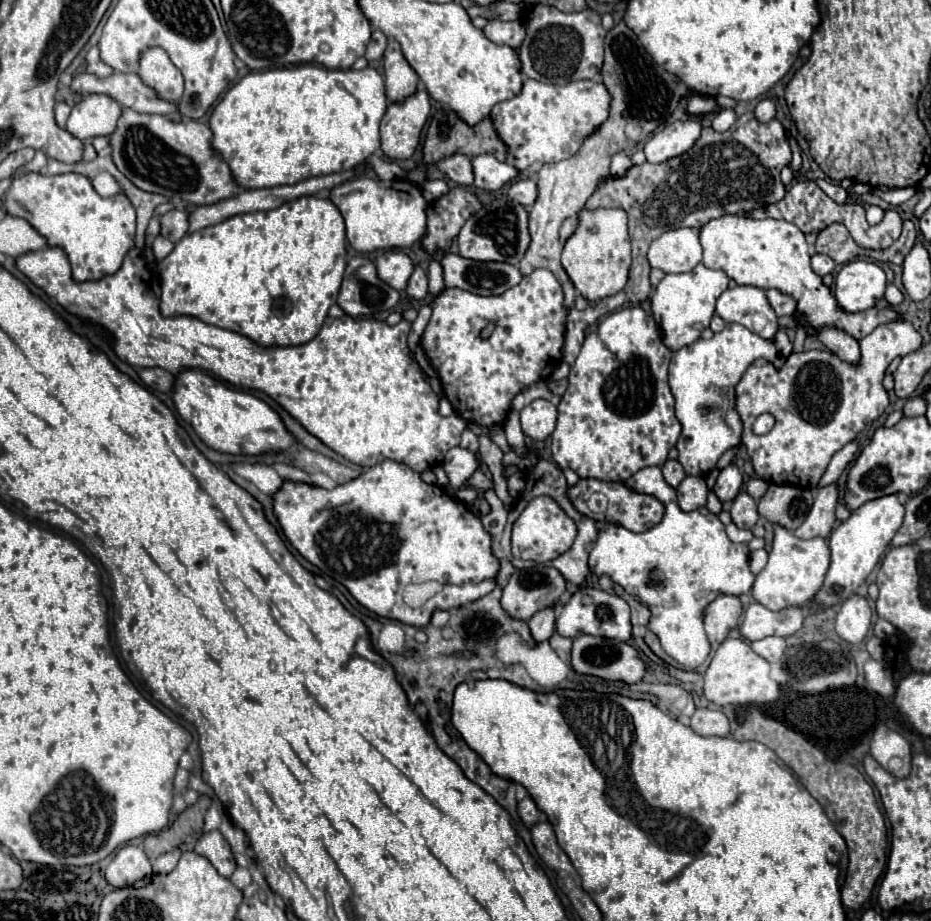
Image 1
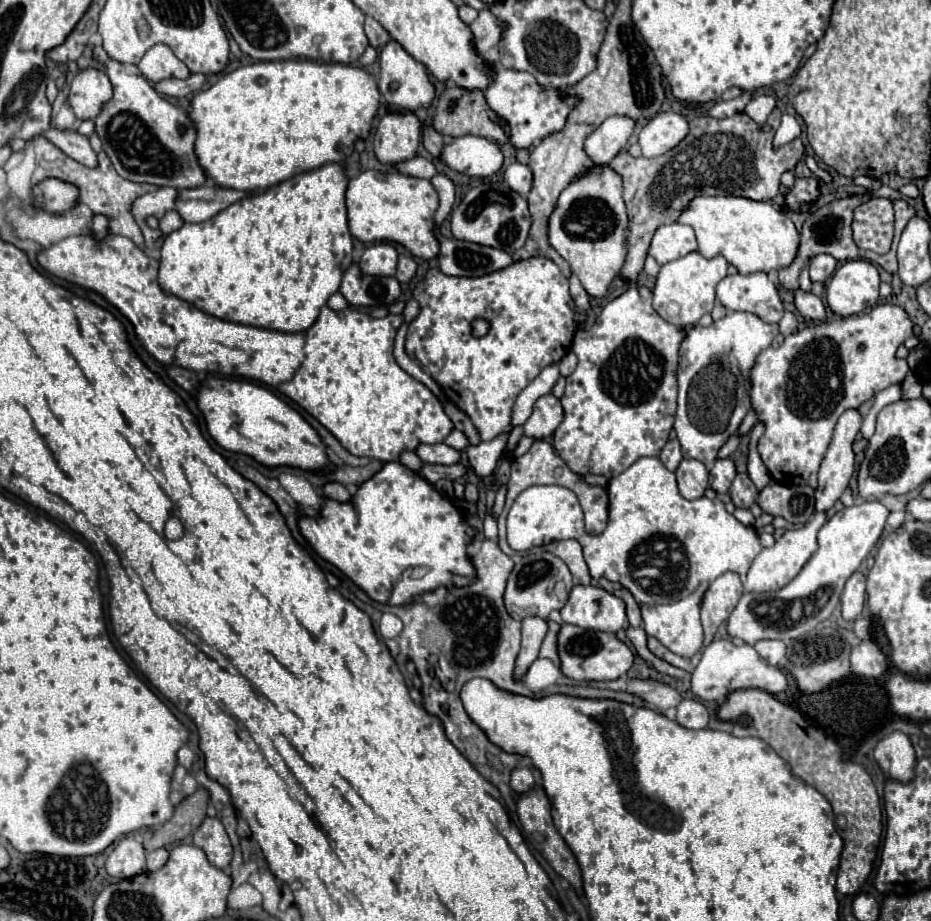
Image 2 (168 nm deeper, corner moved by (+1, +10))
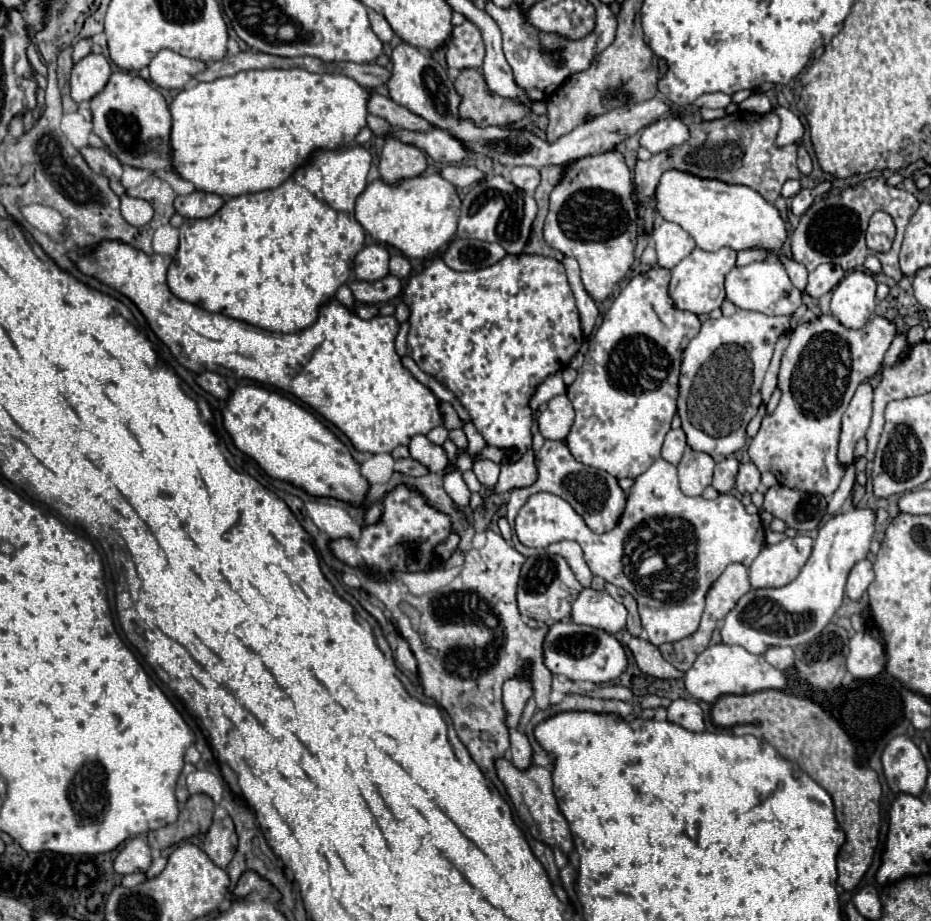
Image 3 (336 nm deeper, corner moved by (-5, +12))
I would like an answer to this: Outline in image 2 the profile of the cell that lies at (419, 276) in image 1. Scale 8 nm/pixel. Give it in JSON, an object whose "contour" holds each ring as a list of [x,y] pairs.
{"contour":[[[402,254],[398,256],[398,268],[396,268],[396,278],[398,282],[410,282],[410,278],[416,272],[416,262],[410,254]]]}

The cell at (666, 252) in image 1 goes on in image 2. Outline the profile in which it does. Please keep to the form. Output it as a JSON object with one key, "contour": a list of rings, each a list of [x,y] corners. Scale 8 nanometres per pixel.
{"contour":[[[678,222],[660,226],[650,244],[650,256],[662,266],[696,250],[696,236],[690,226]]]}

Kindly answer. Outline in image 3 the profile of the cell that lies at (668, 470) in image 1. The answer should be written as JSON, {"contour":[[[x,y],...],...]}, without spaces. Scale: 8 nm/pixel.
{"contour":[[[682,428],[670,430],[670,432],[666,434],[664,446],[662,446],[662,458],[676,466],[676,464],[682,460],[684,450],[686,450],[686,434],[682,432]]]}

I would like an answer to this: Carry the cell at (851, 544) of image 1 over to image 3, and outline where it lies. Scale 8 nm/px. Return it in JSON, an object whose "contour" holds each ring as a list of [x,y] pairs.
{"contour":[[[852,508],[830,518],[814,540],[812,554],[796,580],[782,588],[762,588],[744,594],[722,624],[722,642],[764,654],[770,646],[798,646],[816,638],[842,606],[850,570],[868,556],[876,532],[876,510]]]}

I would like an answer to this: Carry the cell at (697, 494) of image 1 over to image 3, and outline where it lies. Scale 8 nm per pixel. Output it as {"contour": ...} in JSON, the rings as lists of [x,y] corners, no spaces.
{"contour":[[[686,450],[680,464],[678,464],[678,476],[680,476],[680,490],[686,496],[700,496],[706,486],[712,482],[714,472],[714,460],[706,456],[704,452]]]}

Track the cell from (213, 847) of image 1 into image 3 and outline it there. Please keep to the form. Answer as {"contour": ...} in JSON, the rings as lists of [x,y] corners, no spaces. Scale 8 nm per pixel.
{"contour":[[[230,816],[222,820],[214,820],[202,842],[202,850],[220,868],[226,868],[230,864],[230,860],[234,858],[236,846],[238,846],[238,836]]]}

